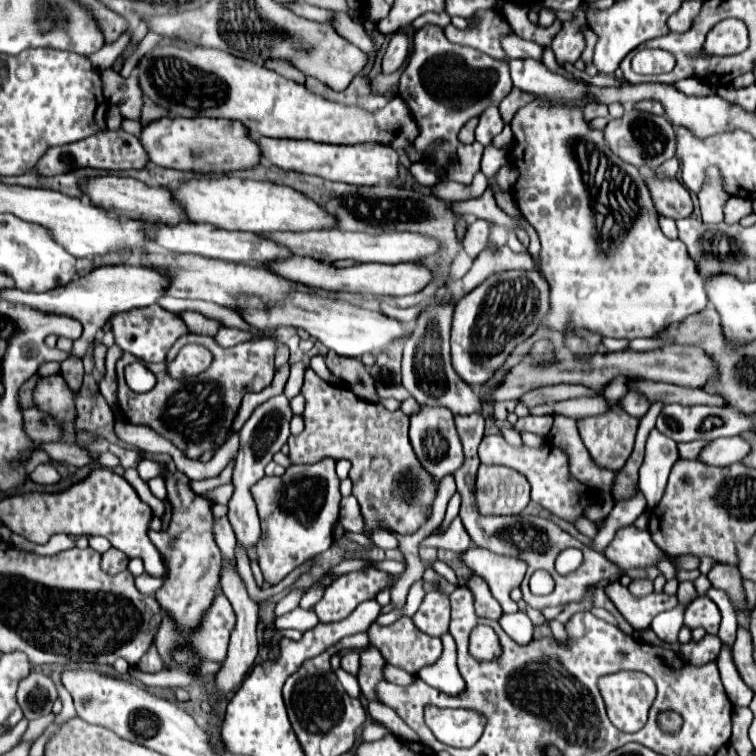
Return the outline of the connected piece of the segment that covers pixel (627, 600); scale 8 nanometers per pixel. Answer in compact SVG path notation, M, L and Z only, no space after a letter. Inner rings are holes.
M618 581L606 587L606 595L612 599L612 603L618 607L618 611L626 617L626 621L636 631L648 629L652 619L658 613L674 609L678 605L678 599L666 593L650 593L644 597L632 597L632 593Z

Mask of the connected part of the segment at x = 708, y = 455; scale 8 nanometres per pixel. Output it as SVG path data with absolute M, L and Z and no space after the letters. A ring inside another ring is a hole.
M726 437L726 439L714 439L700 453L698 459L708 465L728 467L728 465L742 461L748 453L750 453L750 445L746 441L742 441L742 437Z

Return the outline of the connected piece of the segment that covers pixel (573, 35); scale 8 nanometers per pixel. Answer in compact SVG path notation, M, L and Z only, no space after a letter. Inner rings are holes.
M578 11L572 21L564 21L564 29L554 37L552 51L560 65L574 63L580 57L584 49L584 37L580 35L580 27L582 27L582 11Z

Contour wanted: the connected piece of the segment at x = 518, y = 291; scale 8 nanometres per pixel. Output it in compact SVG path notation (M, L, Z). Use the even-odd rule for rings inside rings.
M504 271L490 275L454 307L452 319L452 367L468 385L486 383L512 349L528 339L548 311L548 283L536 271ZM476 347L480 347L480 357Z

